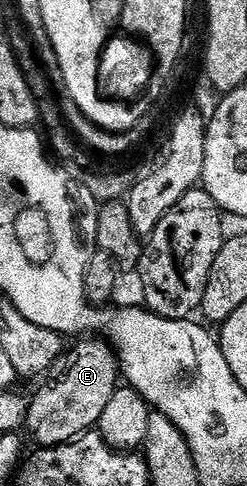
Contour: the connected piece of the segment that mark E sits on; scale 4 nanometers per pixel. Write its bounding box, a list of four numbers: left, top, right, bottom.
[24,338,119,449]

